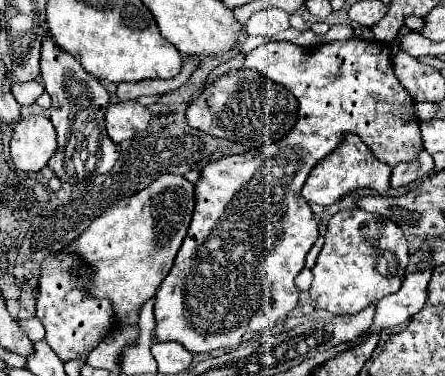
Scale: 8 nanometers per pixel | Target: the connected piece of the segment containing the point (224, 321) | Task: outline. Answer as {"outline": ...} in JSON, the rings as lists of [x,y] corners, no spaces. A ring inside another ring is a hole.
{"outline":[[[351,37],[347,41],[319,45],[309,55],[303,53],[303,47],[287,41],[269,41],[247,55],[247,69],[261,71],[295,95],[299,101],[299,117],[291,133],[281,141],[267,143],[243,155],[223,157],[203,167],[195,183],[195,211],[187,237],[171,273],[163,279],[155,295],[157,341],[177,341],[191,353],[235,349],[295,309],[299,295],[295,277],[305,267],[305,255],[319,237],[319,223],[299,193],[315,163],[337,149],[345,131],[357,131],[377,159],[391,167],[415,159],[423,149],[415,103],[395,79],[389,53],[391,49],[385,43]]]}

